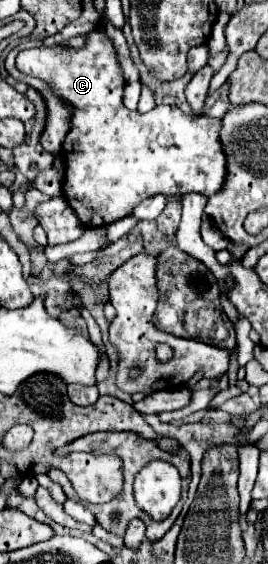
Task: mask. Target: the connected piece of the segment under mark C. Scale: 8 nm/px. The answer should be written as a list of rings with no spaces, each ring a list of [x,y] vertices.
[[[102,29],[90,31],[86,35],[86,43],[80,49],[42,45],[36,49],[24,49],[16,57],[16,69],[24,75],[46,81],[52,93],[72,109],[70,131],[60,149],[60,157],[64,159],[62,195],[84,227],[102,227],[124,219],[142,199],[154,197],[158,193],[184,195],[194,191],[210,197],[222,187],[226,177],[226,157],[222,157],[222,145],[218,145],[220,119],[206,115],[186,115],[178,107],[170,105],[156,105],[150,113],[126,109],[122,103],[126,81],[120,69],[120,61],[110,37]]]

